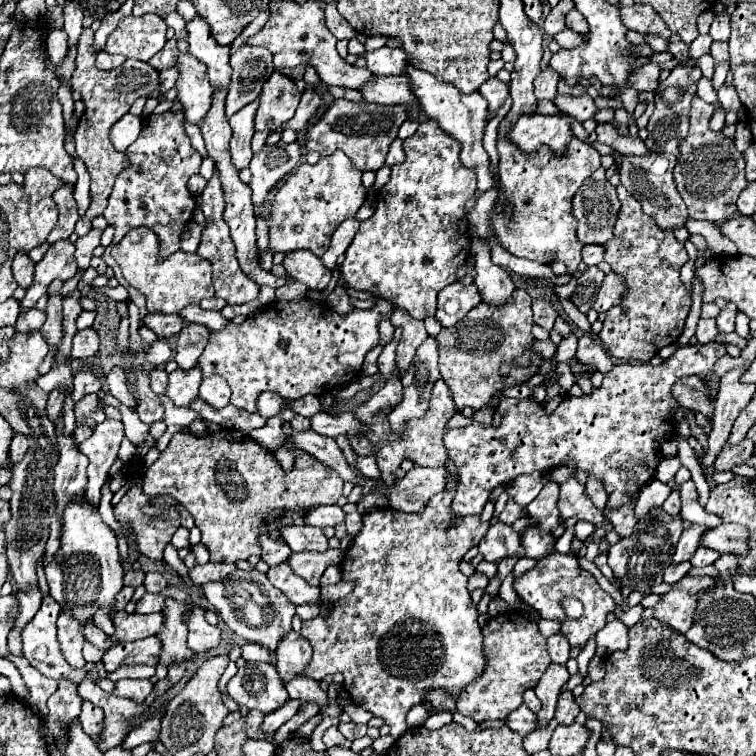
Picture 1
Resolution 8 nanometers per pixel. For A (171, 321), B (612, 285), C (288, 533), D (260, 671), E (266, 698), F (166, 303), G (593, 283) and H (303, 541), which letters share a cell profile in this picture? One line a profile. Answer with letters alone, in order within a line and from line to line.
A
B
C H
D E
F
G

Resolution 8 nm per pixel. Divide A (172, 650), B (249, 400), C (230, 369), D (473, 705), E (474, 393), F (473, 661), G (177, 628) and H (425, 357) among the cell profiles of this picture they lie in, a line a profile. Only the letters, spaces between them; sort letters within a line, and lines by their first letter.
A G
B C
D
E
F
H

